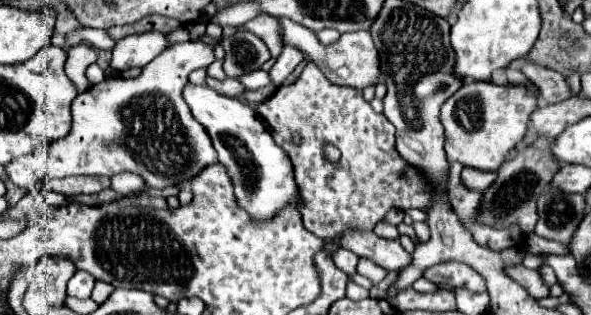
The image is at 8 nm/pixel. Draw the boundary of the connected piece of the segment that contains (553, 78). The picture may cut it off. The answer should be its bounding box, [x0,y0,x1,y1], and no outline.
[521,63,573,103]

